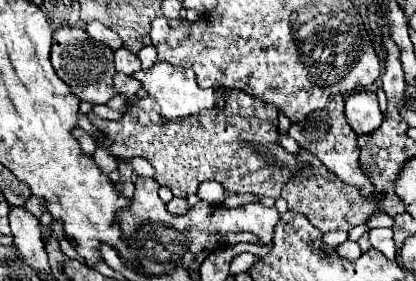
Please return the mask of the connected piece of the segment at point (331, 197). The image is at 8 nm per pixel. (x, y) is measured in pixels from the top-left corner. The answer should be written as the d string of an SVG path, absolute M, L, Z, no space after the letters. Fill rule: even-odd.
M300 150L298 158L304 162L304 172L300 172L282 188L282 198L288 202L288 210L304 214L322 232L348 232L354 226L366 224L370 220L372 212L376 210L377 198L369 201L360 197L357 188L342 184L316 156L310 156L306 150Z

